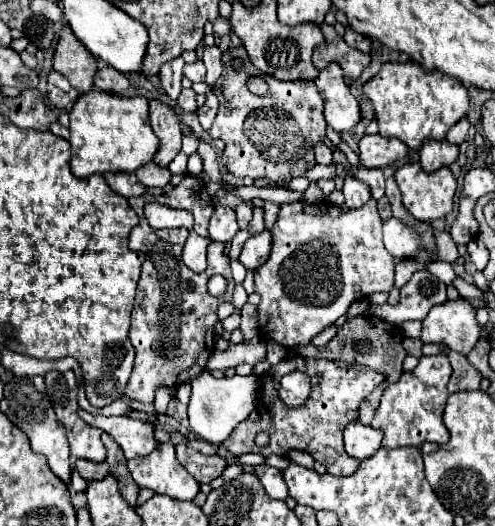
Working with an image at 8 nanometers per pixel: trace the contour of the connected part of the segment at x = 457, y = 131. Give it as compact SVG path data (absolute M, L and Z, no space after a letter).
M467 116L463 118L463 120L459 120L449 132L447 132L447 140L451 142L451 144L461 144L461 142L465 142L467 140L467 132L469 132L469 120L467 120Z

